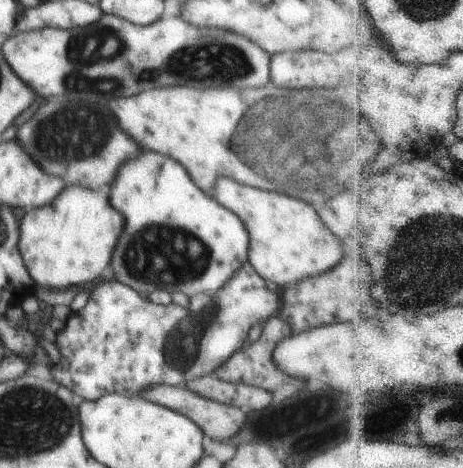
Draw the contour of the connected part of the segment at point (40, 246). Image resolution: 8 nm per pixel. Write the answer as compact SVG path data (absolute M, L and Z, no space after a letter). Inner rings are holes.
M79 185L68 186L64 187L50 205L26 211L20 221L17 248L36 286L55 292L63 291L63 288L67 290L71 286L93 282L95 278L103 274L103 270L111 266L111 254L117 246L123 226L125 226L125 218L111 206L107 192L95 192L95 190L87 190Z

